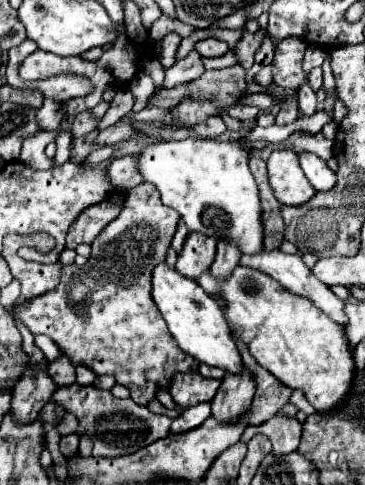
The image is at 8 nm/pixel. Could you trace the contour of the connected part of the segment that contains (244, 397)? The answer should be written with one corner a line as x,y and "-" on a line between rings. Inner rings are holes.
246,368
242,370
242,374
234,374
234,376
226,374
222,378
220,390
212,400
214,418
224,424
240,420
250,410
254,390
256,390
256,382

